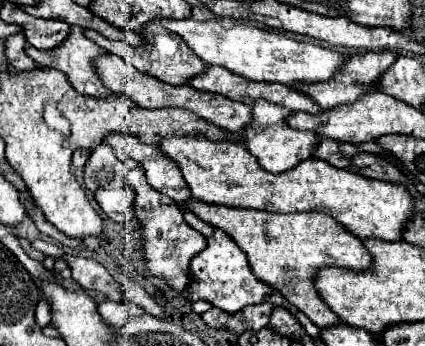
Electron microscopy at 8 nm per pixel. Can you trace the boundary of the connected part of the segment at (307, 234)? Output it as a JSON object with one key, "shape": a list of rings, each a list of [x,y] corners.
{"shape":[[[195,199],[183,207],[197,213],[203,221],[229,233],[231,239],[247,253],[255,277],[277,287],[289,303],[303,309],[305,315],[323,329],[335,327],[341,321],[315,289],[315,275],[319,269],[343,267],[351,271],[369,271],[373,265],[373,257],[363,247],[363,241],[325,213],[267,213],[255,209],[207,205]]]}

